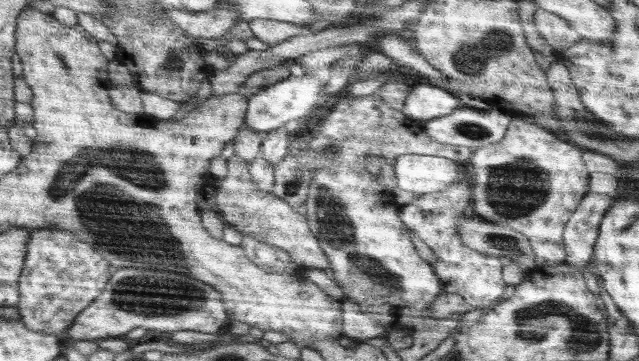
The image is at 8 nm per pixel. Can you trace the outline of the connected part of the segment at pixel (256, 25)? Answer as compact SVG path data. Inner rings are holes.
M255 18L246 23L249 34L271 46L300 35L304 28L286 21Z

